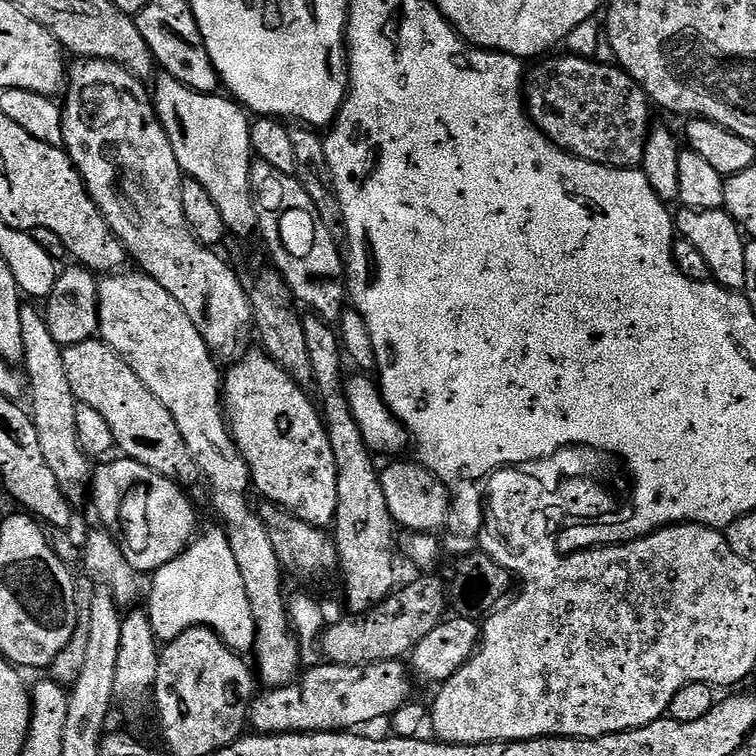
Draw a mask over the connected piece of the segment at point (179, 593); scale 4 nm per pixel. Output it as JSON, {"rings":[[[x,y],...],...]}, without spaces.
{"rings":[[[216,526],[209,532],[201,531],[174,562],[166,562],[157,572],[151,573],[152,593],[148,596],[146,611],[154,626],[157,641],[167,642],[178,638],[191,628],[211,628],[218,633],[228,648],[241,654],[248,654],[256,646],[256,624],[254,611],[251,609],[250,598],[243,585],[241,571],[238,570],[237,559],[231,549],[228,536],[223,527]]]}

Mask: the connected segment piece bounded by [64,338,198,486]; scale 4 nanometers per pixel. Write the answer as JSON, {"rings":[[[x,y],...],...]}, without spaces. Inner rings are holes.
{"rings":[[[99,338],[75,344],[64,349],[64,361],[66,378],[70,378],[70,390],[74,390],[77,401],[94,406],[94,410],[106,418],[110,430],[114,430],[116,448],[124,451],[121,453],[127,459],[142,462],[142,466],[184,486],[197,478],[197,466],[170,410],[154,398],[142,378],[130,370],[128,363],[109,344]]]}

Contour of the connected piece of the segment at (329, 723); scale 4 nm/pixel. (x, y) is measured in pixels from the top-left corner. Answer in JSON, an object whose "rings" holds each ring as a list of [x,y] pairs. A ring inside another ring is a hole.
{"rings":[[[403,659],[379,660],[373,664],[323,663],[309,672],[301,671],[290,684],[268,688],[261,696],[259,693],[250,709],[251,727],[256,727],[253,729],[260,734],[356,730],[359,724],[392,717],[413,699],[413,677]]]}

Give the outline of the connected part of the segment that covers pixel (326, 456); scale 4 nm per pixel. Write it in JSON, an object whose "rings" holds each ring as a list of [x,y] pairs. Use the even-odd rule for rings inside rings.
{"rings":[[[247,352],[233,363],[237,364],[229,372],[223,373],[222,395],[223,413],[227,417],[233,441],[249,467],[251,483],[255,491],[264,495],[263,499],[267,503],[285,508],[315,528],[327,529],[336,519],[338,474],[321,409],[317,401],[305,389],[300,388],[298,382],[294,382],[294,378],[290,378],[290,374],[286,374],[286,370],[282,370],[282,366],[272,360],[267,352]]]}

